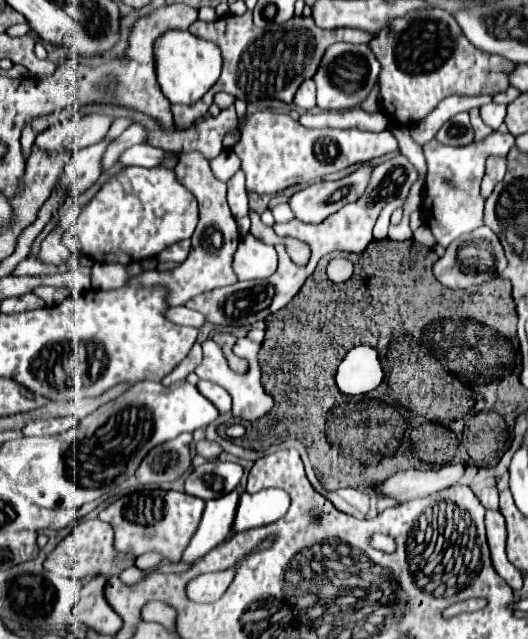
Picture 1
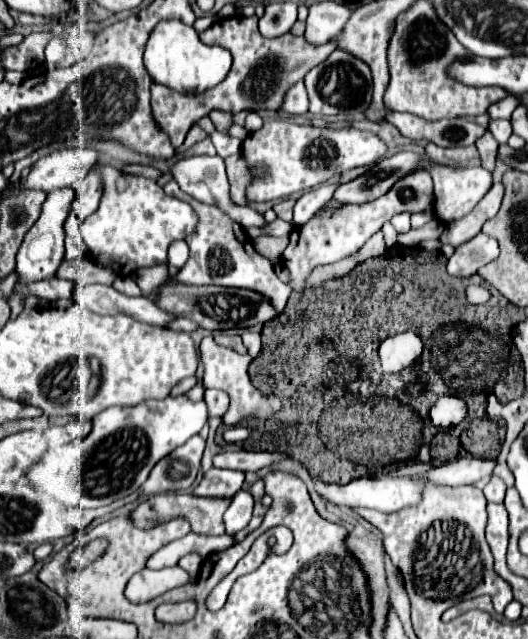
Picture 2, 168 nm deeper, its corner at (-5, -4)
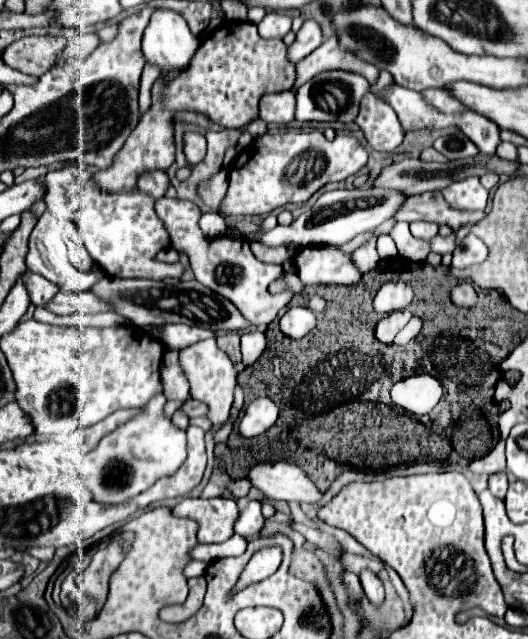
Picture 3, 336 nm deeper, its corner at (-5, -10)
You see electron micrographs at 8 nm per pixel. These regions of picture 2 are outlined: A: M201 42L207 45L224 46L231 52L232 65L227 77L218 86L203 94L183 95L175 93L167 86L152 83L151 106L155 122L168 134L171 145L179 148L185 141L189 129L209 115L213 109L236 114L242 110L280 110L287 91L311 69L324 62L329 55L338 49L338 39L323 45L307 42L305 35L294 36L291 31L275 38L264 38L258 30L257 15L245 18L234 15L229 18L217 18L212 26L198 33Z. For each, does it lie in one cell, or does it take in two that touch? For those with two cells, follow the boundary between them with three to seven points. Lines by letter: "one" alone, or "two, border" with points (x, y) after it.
A: one

